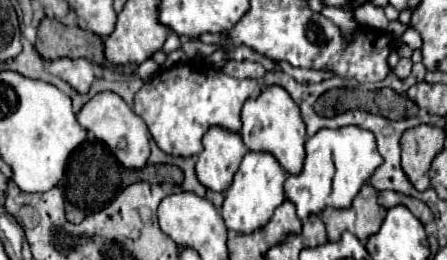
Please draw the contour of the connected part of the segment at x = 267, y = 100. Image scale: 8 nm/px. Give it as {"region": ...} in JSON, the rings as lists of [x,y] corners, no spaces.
{"region":[[[271,86],[265,92],[261,92],[259,98],[247,100],[241,112],[241,120],[243,120],[241,138],[251,152],[267,152],[273,158],[277,158],[277,162],[287,174],[299,174],[299,170],[303,168],[305,158],[303,144],[307,140],[307,134],[297,104],[283,88]]]}

